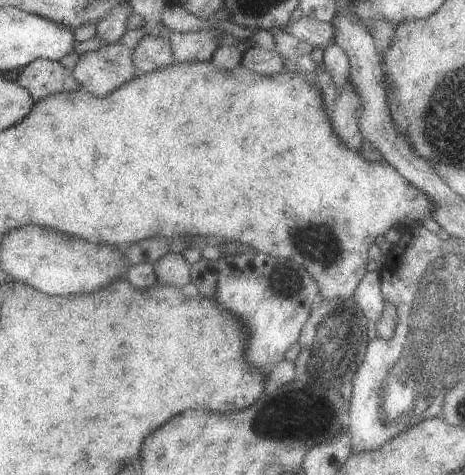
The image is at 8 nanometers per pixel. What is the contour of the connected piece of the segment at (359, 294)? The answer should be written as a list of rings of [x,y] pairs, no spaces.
[[[366,271],[352,294],[352,306],[357,307],[364,318],[375,322],[380,319],[384,300],[380,293],[380,274],[378,271]]]

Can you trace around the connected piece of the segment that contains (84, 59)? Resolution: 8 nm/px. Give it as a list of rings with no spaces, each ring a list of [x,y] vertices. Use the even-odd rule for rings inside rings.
[[[121,43],[101,44],[97,50],[83,53],[79,56],[73,72],[75,78],[82,84],[83,90],[87,90],[99,98],[110,94],[117,87],[121,87],[123,83],[129,82],[131,79],[134,80],[137,75],[142,73],[134,65],[132,50]]]

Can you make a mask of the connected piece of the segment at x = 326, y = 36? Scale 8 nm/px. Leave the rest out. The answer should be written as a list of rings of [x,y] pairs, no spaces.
[[[302,16],[296,22],[287,23],[282,28],[282,32],[299,40],[307,41],[315,48],[324,49],[334,42],[332,24],[309,17]]]

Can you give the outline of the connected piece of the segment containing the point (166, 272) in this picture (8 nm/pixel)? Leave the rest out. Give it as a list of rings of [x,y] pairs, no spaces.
[[[167,252],[154,264],[157,284],[181,288],[190,282],[190,267],[179,253]]]

